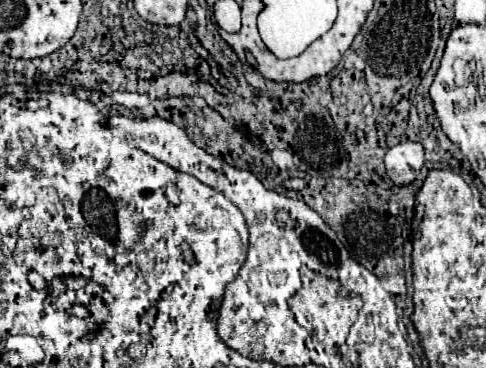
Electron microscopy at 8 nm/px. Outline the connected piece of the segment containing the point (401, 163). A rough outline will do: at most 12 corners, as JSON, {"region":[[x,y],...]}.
{"region":[[399,142],[385,154],[395,186],[411,184],[423,166],[419,142]]}

